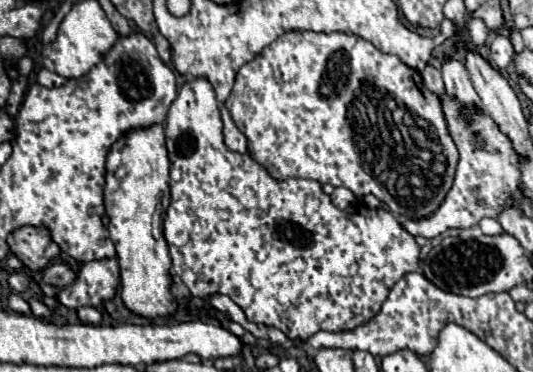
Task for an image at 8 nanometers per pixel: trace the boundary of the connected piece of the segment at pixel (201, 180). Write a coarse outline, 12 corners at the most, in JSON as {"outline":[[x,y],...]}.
{"outline":[[207,79],[165,119],[163,235],[193,297],[289,339],[349,331],[419,267],[223,143]]}

